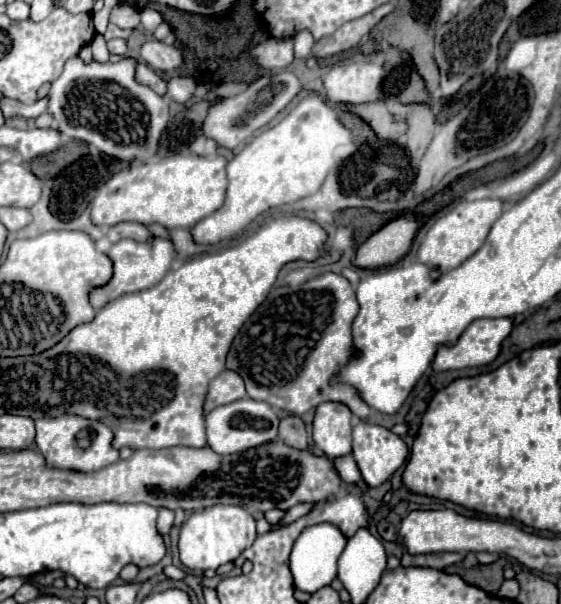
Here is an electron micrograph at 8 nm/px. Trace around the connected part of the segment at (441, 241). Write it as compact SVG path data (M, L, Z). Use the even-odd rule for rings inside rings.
M480 199L480 201L458 203L448 215L432 223L432 227L426 233L426 239L420 245L418 259L422 263L436 265L442 271L450 271L458 267L462 261L466 261L470 255L474 255L482 247L492 223L502 215L502 209L504 209L504 203L498 199Z

